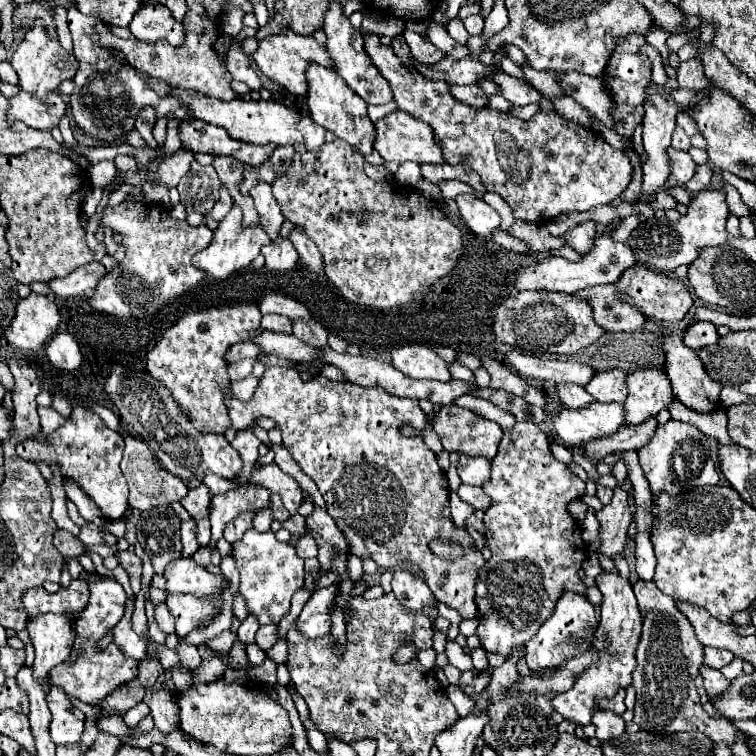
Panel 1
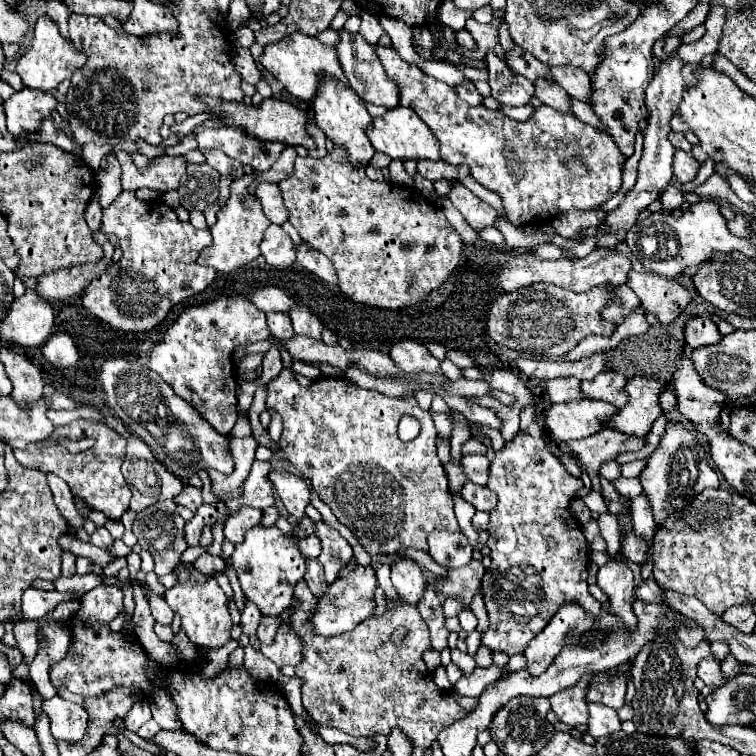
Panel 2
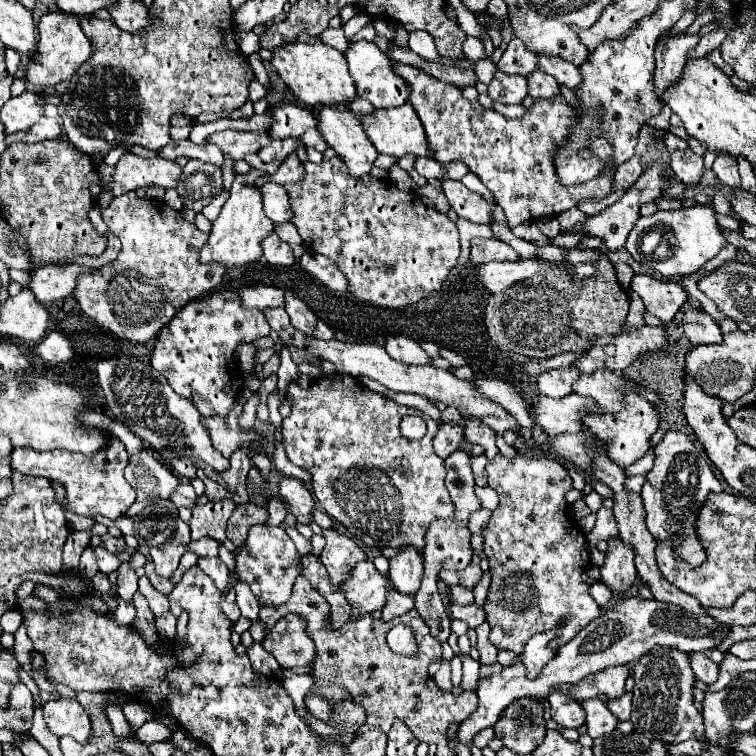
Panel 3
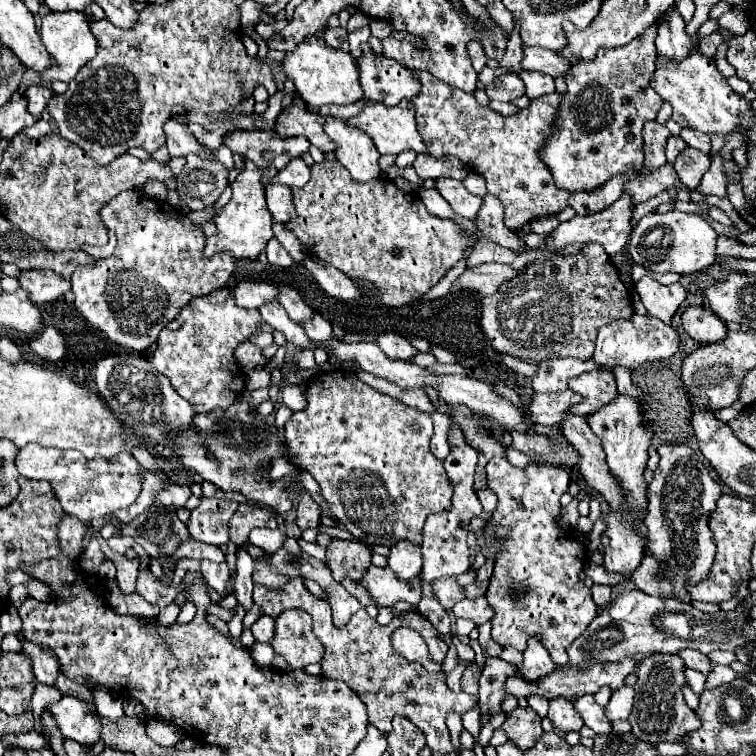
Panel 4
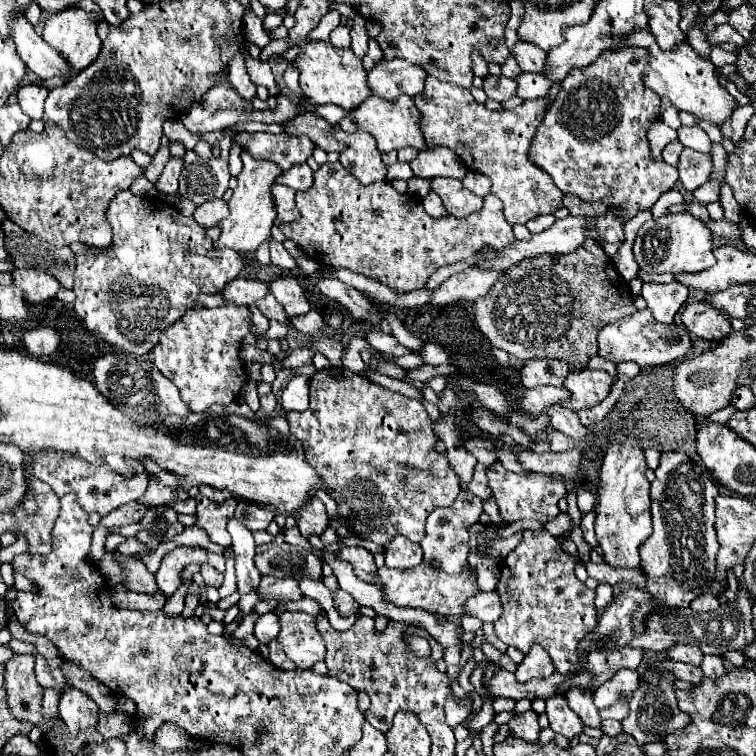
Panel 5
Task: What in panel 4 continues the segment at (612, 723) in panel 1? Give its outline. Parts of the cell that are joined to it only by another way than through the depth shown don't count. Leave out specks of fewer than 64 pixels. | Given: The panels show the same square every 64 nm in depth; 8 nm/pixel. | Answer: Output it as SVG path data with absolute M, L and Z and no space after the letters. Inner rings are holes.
M580 696L574 704L576 704L576 710L580 712L582 720L586 722L586 726L592 728L596 734L612 732L612 722L606 716L604 708L594 700L594 696Z

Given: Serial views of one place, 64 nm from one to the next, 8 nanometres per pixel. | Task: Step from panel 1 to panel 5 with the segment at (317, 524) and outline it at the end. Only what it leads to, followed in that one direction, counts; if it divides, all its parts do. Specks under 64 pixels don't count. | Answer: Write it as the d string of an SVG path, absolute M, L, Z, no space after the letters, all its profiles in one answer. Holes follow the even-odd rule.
M344 546L344 548L340 548L338 550L338 554L336 554L342 562L348 562L350 566L352 566L352 570L354 570L354 574L360 578L360 580L364 580L364 582L374 582L376 584L376 564L374 564L374 558L372 558L372 554L366 550L366 548L362 548L362 546Z

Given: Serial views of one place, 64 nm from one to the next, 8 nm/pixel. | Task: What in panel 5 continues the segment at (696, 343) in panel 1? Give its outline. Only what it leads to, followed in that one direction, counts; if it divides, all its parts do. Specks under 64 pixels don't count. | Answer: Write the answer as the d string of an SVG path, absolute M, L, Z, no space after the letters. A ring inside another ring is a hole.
M708 302L688 304L682 312L682 324L692 336L702 340L720 342L730 334L730 320L724 312L712 308Z

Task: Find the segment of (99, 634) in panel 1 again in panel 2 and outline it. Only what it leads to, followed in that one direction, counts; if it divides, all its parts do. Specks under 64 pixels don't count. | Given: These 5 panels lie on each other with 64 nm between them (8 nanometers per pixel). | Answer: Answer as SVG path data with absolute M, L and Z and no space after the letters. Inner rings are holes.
M100 584L86 592L76 618L88 626L110 624L122 612L122 590L118 586Z

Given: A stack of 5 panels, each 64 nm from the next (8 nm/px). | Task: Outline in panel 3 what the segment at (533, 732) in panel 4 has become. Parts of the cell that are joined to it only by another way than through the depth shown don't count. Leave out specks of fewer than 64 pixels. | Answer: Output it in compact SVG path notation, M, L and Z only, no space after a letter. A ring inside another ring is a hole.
M514 700L494 724L496 736L516 754L530 754L546 738L546 720L542 702Z

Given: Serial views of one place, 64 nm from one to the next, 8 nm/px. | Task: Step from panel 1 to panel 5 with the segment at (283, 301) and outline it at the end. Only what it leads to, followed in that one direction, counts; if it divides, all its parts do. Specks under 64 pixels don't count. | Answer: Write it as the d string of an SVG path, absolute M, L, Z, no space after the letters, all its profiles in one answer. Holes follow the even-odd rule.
M236 278L236 280L228 282L222 290L224 298L228 298L230 302L236 302L236 304L244 304L244 306L256 304L268 292L270 292L270 288L266 282L248 280L248 278Z

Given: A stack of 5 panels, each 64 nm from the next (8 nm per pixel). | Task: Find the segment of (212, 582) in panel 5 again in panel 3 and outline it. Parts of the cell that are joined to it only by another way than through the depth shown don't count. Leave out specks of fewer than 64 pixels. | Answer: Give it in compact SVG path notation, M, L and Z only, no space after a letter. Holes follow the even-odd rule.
M208 556L198 558L198 568L214 580L218 590L222 590L222 592L226 590L226 586L228 586L228 568L220 558L208 558Z

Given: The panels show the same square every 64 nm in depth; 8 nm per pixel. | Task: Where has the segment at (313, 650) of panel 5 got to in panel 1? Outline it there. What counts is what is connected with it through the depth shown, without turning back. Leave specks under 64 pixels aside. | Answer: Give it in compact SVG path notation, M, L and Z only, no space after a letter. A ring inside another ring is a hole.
M278 640L270 650L266 650L266 656L276 664L286 662L286 640Z

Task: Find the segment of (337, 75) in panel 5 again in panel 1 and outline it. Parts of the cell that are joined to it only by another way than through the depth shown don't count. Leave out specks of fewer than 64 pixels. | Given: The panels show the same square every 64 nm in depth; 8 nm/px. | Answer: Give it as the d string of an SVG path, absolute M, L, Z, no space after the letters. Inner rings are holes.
M284 30L282 34L272 34L272 36L258 40L258 50L252 54L252 60L262 74L266 74L270 80L278 82L280 86L284 86L288 92L292 92L296 96L306 94L304 70L306 70L308 62L318 62L326 68L330 68L330 64L332 64L332 62L328 62L328 52L324 50L322 44L318 44L312 36L302 36L292 30Z

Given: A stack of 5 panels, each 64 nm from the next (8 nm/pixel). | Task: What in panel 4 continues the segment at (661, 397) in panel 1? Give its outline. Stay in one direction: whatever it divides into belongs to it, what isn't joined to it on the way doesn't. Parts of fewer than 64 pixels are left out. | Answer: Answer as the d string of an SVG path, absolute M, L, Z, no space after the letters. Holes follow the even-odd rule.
M618 396L616 402L604 406L592 416L586 416L588 426L598 434L602 440L606 462L616 476L620 476L622 486L632 492L632 506L640 508L640 516L646 516L646 484L642 482L642 472L648 460L648 448L652 442L654 428L644 420L644 410L640 410L642 402L630 396Z

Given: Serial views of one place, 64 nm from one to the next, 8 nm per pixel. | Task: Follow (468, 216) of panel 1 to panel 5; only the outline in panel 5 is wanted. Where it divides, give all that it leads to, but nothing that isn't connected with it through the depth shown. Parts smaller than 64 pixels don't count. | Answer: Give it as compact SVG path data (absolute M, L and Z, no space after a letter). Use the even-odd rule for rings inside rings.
M434 178L432 180L432 190L442 198L446 210L456 216L456 218L466 218L480 210L482 198L472 194L462 186L460 180L452 178Z

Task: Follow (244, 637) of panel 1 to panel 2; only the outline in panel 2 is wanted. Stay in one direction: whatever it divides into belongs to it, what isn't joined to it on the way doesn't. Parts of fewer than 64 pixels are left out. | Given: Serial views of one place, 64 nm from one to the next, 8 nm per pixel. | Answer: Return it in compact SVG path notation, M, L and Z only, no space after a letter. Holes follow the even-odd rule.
M246 602L246 608L242 612L242 622L240 622L242 634L248 636L248 638L252 638L256 634L256 628L260 624L260 618L262 618L260 610L256 610L256 606L252 606L252 602Z

